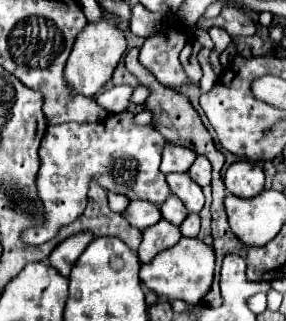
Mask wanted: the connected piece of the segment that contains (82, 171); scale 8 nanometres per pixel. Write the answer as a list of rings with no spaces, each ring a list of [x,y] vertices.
[[[111,113],[97,123],[66,122],[47,127],[39,159],[41,169],[37,175],[37,193],[43,203],[43,223],[21,233],[21,241],[27,245],[41,245],[53,239],[61,227],[69,225],[83,215],[87,207],[89,185],[95,181],[105,191],[127,195],[133,199],[147,199],[161,205],[171,189],[165,175],[159,171],[165,137],[153,125],[137,125],[133,113]]]

